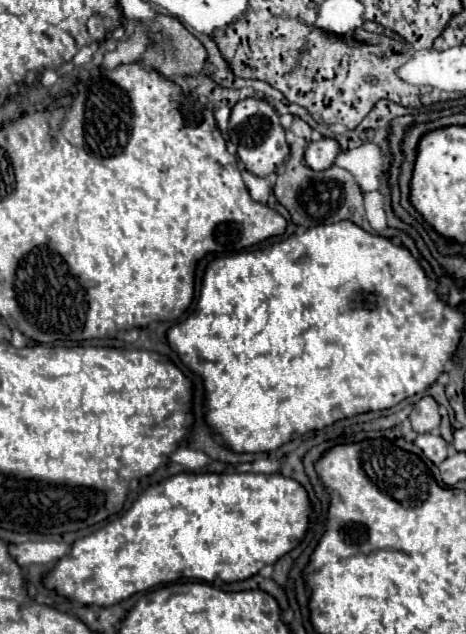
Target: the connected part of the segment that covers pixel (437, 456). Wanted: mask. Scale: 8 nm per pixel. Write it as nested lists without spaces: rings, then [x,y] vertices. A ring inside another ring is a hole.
[[[438,433],[418,435],[414,443],[424,451],[424,455],[426,455],[434,465],[440,465],[440,463],[446,459],[446,455],[448,455],[448,443],[446,443]]]

